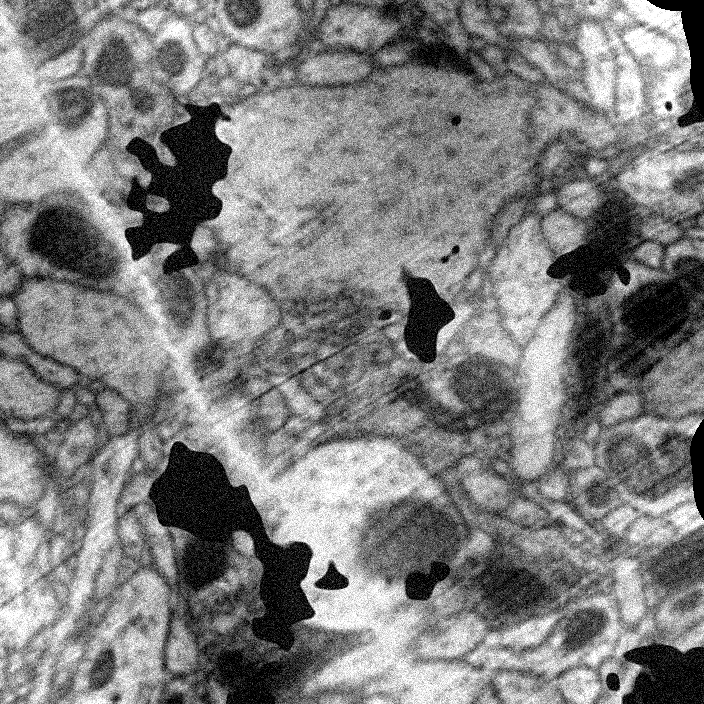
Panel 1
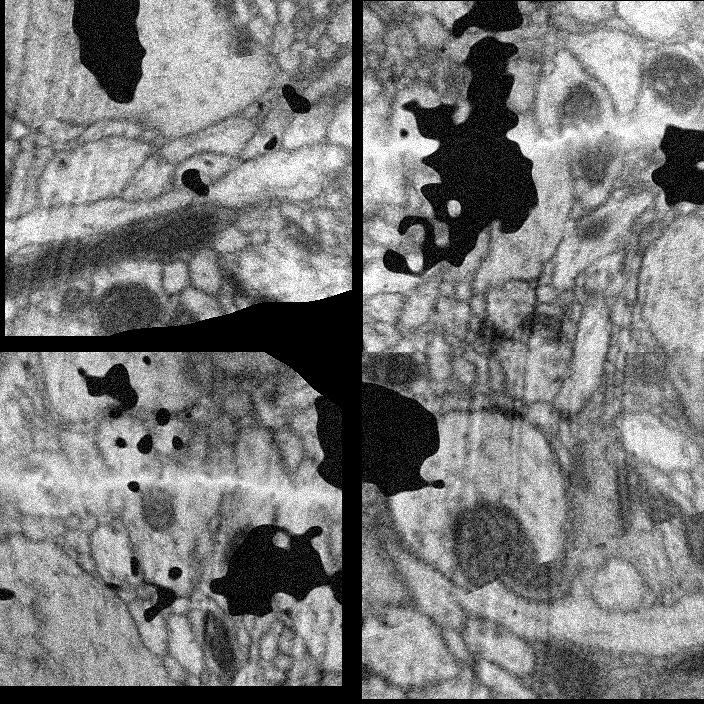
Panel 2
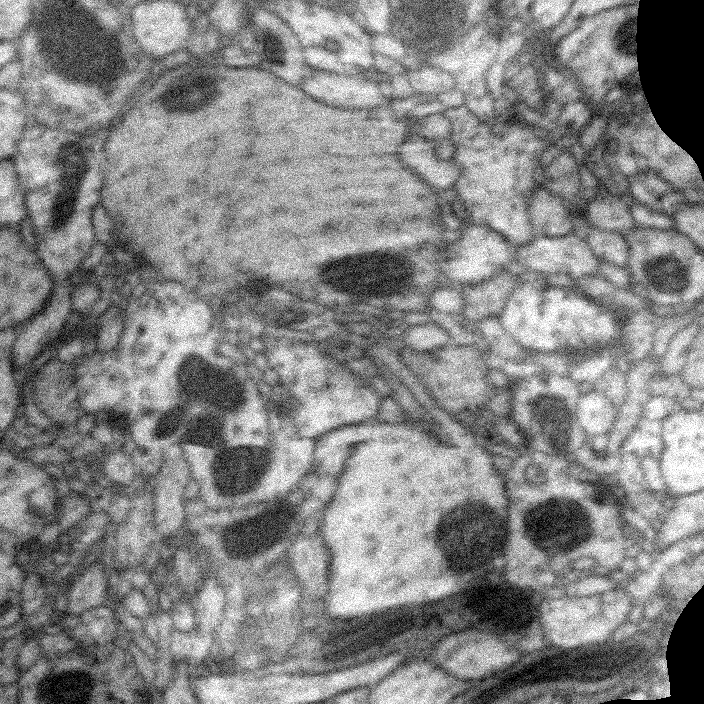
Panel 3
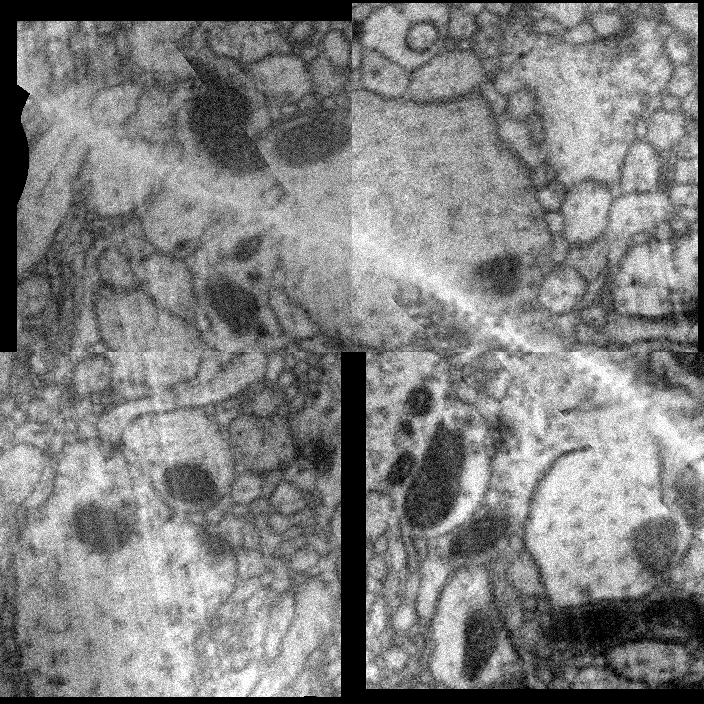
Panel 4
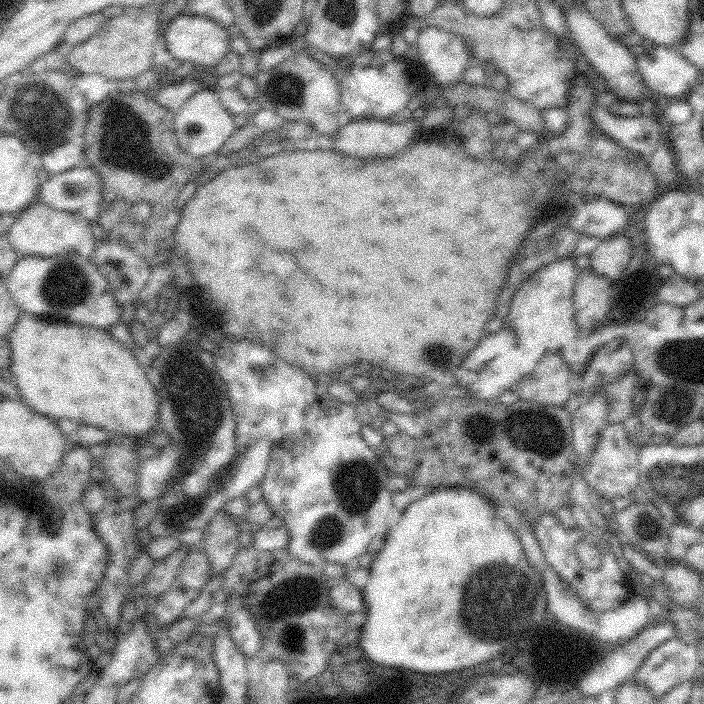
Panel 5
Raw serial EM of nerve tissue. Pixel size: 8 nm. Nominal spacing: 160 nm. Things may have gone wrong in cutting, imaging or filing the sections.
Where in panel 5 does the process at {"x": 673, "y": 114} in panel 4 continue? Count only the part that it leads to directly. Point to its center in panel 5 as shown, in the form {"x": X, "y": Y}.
{"x": 611, "y": 256}

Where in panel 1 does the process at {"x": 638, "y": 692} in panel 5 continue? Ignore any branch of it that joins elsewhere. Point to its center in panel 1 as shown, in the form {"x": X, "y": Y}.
{"x": 583, "y": 686}

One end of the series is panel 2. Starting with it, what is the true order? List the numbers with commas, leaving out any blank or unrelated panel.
2, 1, 5, 3, 4

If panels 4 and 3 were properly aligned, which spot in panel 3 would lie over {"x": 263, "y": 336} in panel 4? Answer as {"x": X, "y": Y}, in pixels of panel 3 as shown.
{"x": 71, "y": 240}

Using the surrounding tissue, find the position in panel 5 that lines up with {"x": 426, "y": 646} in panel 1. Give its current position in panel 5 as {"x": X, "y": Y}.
{"x": 493, "y": 702}

